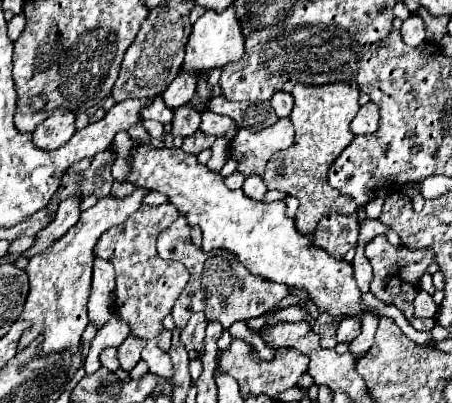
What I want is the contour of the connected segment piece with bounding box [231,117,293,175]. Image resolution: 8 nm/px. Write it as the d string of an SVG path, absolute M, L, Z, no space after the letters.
M285 117L259 133L239 129L235 139L231 139L231 157L239 163L237 171L241 171L243 175L251 173L263 175L265 163L271 159L271 155L281 149L287 149L291 143L293 143L293 125Z

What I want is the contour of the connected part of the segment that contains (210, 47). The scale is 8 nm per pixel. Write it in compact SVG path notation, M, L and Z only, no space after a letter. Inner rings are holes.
M229 5L225 11L217 13L213 9L207 9L195 23L193 31L189 35L187 47L185 47L185 61L183 69L191 73L199 71L211 71L215 67L223 67L231 61L239 61L241 55L245 53L245 43L243 43L243 29L241 23L235 15L235 7Z

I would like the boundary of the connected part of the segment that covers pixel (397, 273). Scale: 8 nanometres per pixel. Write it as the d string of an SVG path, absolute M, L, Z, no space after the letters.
M377 235L373 237L367 245L365 245L365 257L371 261L373 267L373 281L371 281L371 293L385 301L385 303L393 303L397 305L407 319L411 319L413 315L413 299L417 295L417 281L419 277L425 273L427 265L433 263L433 253L429 249L409 249L409 247L393 247L389 245L385 235Z

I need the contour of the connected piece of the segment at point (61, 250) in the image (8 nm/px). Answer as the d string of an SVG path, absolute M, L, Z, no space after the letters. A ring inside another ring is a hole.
M137 187L129 197L123 197L123 199L115 199L113 195L99 199L95 207L81 213L79 221L61 239L57 239L51 245L51 249L29 259L29 265L25 271L29 275L31 291L27 295L25 309L19 315L19 319L31 321L31 327L23 331L17 351L23 351L31 341L43 337L43 341L37 345L37 351L43 355L51 355L51 353L75 355L77 353L81 333L89 325L87 297L89 297L89 287L91 287L93 247L107 229L121 225L135 209L139 209L147 193L149 193L147 189Z

